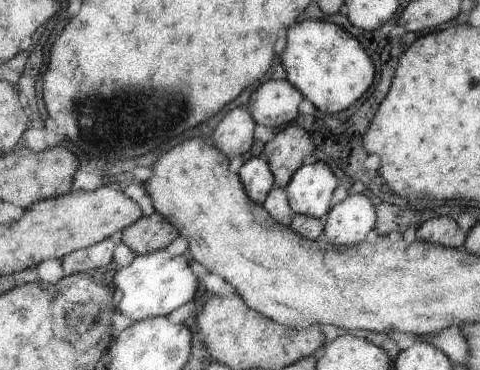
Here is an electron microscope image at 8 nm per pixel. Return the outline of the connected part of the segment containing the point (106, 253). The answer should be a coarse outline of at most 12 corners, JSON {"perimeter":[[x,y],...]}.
{"perimeter":[[116,238],[69,253],[65,275],[112,263]]}

